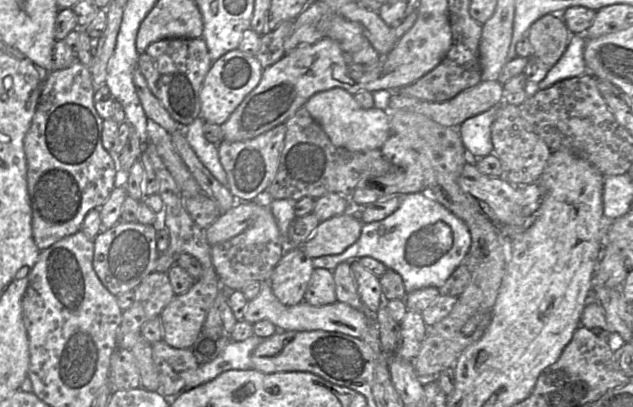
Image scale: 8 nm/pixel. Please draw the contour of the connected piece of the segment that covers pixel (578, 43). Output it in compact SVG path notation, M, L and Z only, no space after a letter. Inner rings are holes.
M572 34L567 49L559 61L550 69L547 76L541 81L539 89L551 87L555 83L587 73L584 60L584 49L587 43L585 34Z

